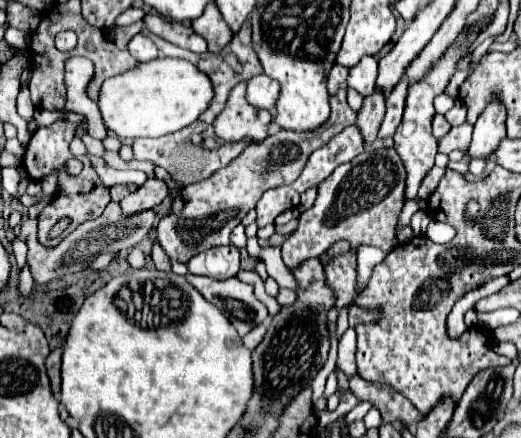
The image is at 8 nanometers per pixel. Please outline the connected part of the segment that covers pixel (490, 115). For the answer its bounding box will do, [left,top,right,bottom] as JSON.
[469,102,505,160]

